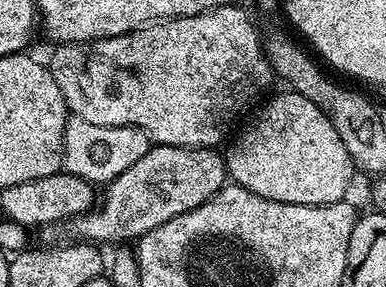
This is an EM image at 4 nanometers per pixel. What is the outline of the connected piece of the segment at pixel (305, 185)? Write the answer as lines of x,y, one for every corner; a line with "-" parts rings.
284,92
271,98
225,151
230,180
266,200
314,207
342,202
357,171
351,154
313,101

